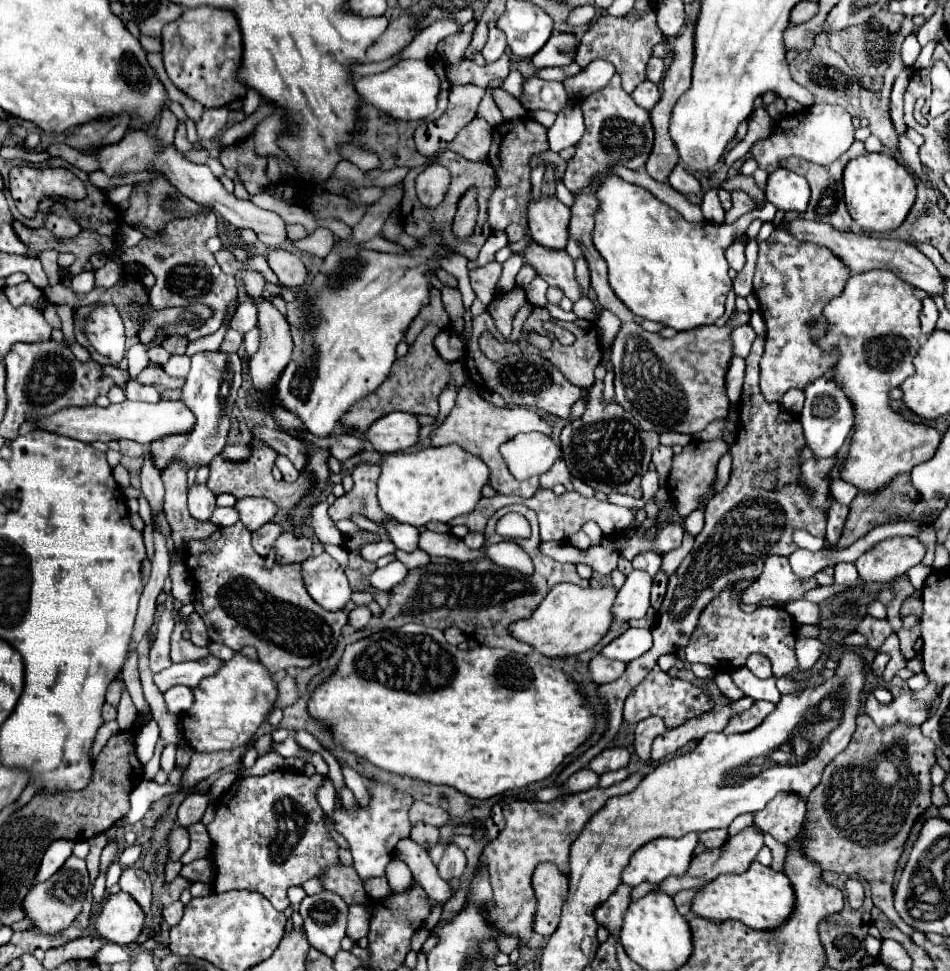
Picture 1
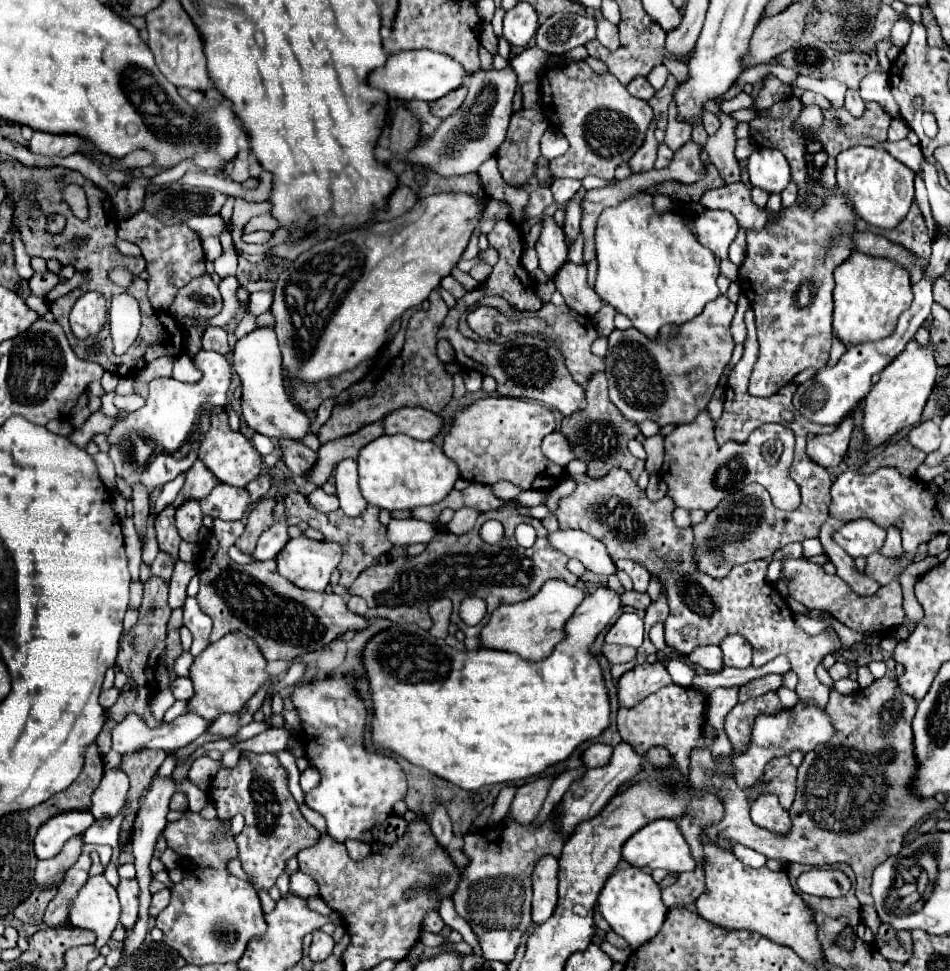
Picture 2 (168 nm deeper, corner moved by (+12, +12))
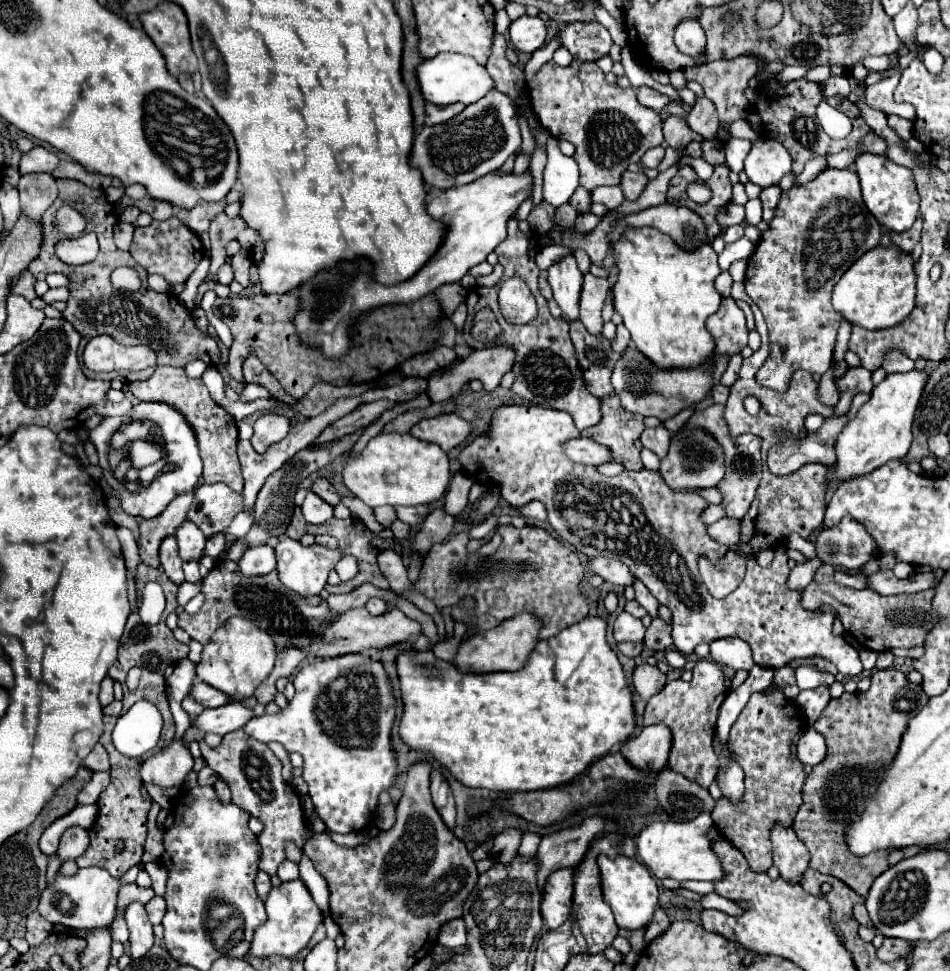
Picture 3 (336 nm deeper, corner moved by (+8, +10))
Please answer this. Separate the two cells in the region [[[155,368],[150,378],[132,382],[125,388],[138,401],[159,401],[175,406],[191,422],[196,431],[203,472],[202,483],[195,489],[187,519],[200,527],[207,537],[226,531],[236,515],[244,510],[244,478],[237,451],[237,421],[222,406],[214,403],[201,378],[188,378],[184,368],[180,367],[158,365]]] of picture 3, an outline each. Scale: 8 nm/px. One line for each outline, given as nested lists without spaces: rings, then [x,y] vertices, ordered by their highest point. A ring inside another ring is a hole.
[[[155,366],[154,374],[141,382],[132,382],[125,388],[134,394],[138,401],[159,401],[171,404],[178,409],[196,431],[199,444],[203,472],[201,481],[207,484],[224,483],[232,490],[242,493],[244,478],[238,458],[237,443],[239,441],[236,419],[222,406],[214,403],[201,378],[188,378],[184,368],[175,366]]]
[[[201,483],[195,489],[187,519],[194,522],[207,537],[226,531],[244,509],[244,497],[224,483]]]

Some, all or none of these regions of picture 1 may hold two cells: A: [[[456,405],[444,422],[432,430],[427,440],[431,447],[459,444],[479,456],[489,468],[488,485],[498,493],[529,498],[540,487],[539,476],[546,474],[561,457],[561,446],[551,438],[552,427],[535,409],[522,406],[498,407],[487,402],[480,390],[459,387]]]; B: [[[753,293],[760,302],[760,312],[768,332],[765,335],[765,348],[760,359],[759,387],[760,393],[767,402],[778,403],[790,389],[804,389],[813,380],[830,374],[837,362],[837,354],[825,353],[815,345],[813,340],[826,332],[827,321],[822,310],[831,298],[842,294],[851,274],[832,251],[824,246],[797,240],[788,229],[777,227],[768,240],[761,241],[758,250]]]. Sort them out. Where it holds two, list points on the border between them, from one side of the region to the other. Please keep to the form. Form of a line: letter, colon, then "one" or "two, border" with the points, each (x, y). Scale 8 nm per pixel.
A: two, border (550, 436), (537, 430), (519, 432), (498, 447), (505, 466), (517, 479), (538, 477)
B: one

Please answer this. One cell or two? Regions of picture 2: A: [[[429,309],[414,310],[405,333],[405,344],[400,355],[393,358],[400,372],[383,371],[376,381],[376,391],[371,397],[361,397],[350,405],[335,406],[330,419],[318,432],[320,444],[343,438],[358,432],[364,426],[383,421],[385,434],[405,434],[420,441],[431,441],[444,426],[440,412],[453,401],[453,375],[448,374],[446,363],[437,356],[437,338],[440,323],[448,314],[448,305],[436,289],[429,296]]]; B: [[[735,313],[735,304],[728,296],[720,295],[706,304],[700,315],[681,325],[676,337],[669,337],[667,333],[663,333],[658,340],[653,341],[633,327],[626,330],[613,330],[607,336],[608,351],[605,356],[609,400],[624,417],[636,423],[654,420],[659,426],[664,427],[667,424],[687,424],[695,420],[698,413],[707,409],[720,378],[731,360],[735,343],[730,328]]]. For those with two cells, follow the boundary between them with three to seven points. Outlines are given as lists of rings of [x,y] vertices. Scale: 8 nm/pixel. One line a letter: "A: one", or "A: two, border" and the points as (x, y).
A: two, border (439, 413), (424, 407), (405, 406), (390, 412), (383, 420)
B: one

